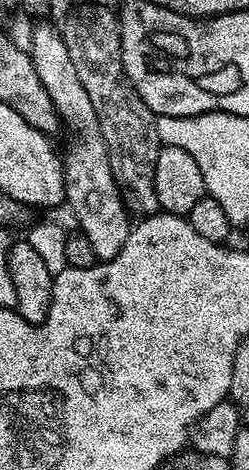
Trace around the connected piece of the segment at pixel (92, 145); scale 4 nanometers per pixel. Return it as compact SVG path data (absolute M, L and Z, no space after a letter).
M56 25L33 27L30 56L34 63L34 71L42 87L46 87L61 122L68 124L69 121L73 131L76 132L72 137L72 146L69 147L68 154L65 152L62 157L64 195L67 204L69 206L72 204L72 209L76 212L76 221L80 224L77 225L79 232L84 233L86 239L90 239L91 245L94 246L97 262L109 261L120 254L128 241L130 213L126 208L125 198L123 196L120 198L122 189L112 176L107 145L100 134L94 106L90 103L90 97L86 95L81 80L78 79L78 71L74 69L70 52L66 49L61 30Z

